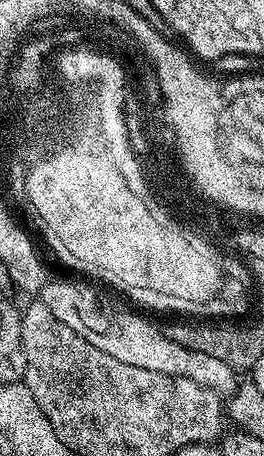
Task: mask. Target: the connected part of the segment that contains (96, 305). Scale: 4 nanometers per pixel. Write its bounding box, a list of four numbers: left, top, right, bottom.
[39,279,238,394]

